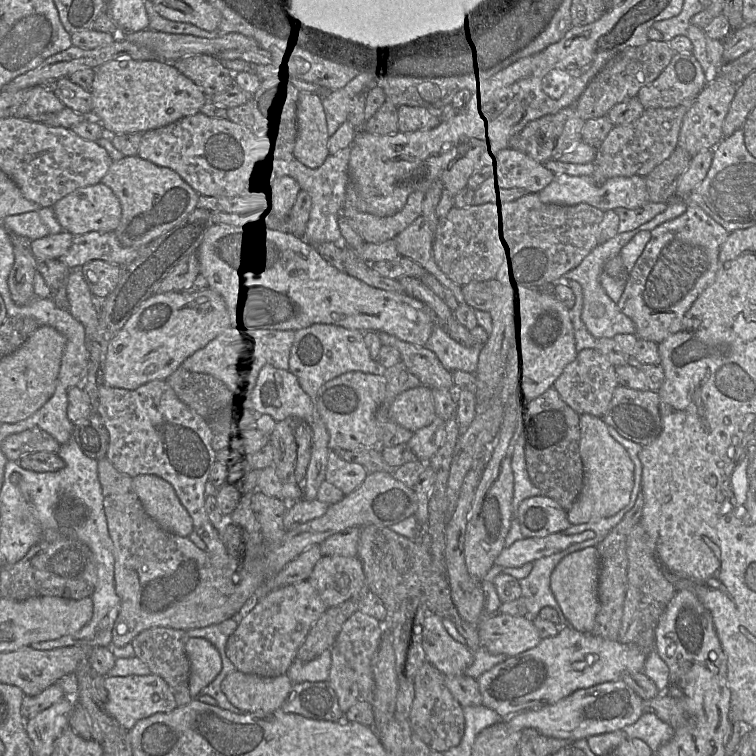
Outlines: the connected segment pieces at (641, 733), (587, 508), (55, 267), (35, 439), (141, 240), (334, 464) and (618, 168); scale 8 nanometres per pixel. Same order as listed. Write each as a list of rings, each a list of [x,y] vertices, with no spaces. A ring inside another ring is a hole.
[[[643,713],[632,725],[623,729],[629,739],[643,740],[656,753],[659,748],[671,740],[675,730],[652,713]]]
[[[580,415],[580,454],[584,469],[583,486],[571,508],[566,511],[573,525],[617,514],[628,505],[634,487],[634,463],[626,449],[610,435],[608,425],[602,418]]]
[[[60,259],[35,260],[37,271],[41,273],[44,281],[50,288],[50,297],[54,304],[58,308],[69,310],[67,285],[72,270]]]
[[[35,427],[7,436],[2,441],[1,449],[8,460],[19,461],[22,456],[34,452],[57,454],[60,446],[49,433]]]
[[[137,156],[113,162],[101,183],[108,186],[120,201],[122,215],[115,229],[125,247],[143,248],[182,222],[197,206],[199,194],[175,171]]]
[[[330,451],[326,480],[339,488],[345,495],[355,491],[366,479],[367,470],[360,464],[349,463]]]
[[[691,101],[673,108],[650,108],[636,120],[614,125],[605,140],[597,147],[592,175],[597,184],[614,177],[647,176],[656,166],[665,161],[678,146],[678,137],[683,118]]]

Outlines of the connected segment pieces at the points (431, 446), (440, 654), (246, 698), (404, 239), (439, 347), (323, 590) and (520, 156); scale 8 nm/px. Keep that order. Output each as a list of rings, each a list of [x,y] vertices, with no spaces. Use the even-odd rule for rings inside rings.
[[[436,416],[430,424],[413,432],[406,445],[414,452],[418,461],[426,463],[437,452],[445,437],[445,422]]]
[[[429,614],[423,621],[421,638],[426,662],[445,677],[463,675],[474,660],[473,652],[451,637],[442,619]]]
[[[235,670],[223,679],[221,690],[243,712],[274,713],[281,710],[292,685],[287,675],[264,678]]]
[[[420,215],[395,238],[399,256],[409,258],[432,274],[446,288],[451,290],[459,304],[466,303],[462,287],[453,282],[436,264],[433,257],[433,232],[427,220]]]
[[[438,324],[433,326],[431,335],[424,346],[437,355],[447,370],[451,372],[461,370],[467,373],[475,373],[482,348],[479,344],[473,346],[461,344]]]
[[[323,556],[308,581],[327,608],[357,599],[366,590],[366,578],[358,556]]]
[[[512,148],[495,155],[476,172],[493,177],[508,188],[524,189],[535,194],[546,188],[555,177],[544,164]]]

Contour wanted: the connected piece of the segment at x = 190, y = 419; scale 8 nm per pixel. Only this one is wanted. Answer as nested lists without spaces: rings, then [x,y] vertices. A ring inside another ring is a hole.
[[[153,380],[135,390],[109,387],[102,384],[99,388],[100,415],[108,433],[109,443],[106,458],[121,473],[131,478],[140,474],[156,475],[171,484],[181,504],[189,513],[195,531],[206,544],[206,552],[217,560],[229,560],[230,555],[213,527],[205,510],[205,487],[211,469],[218,460],[212,447],[214,432],[209,422],[185,405],[175,394],[166,380]]]

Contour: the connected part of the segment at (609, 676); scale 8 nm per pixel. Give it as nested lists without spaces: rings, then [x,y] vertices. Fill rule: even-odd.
[[[566,626],[561,627],[560,631],[556,636],[542,639],[536,647],[518,655],[508,657],[504,662],[499,663],[492,669],[483,673],[477,679],[477,682],[479,684],[480,693],[482,695],[482,705],[494,710],[502,719],[508,719],[509,717],[512,717],[513,715],[518,714],[520,712],[532,710],[545,705],[555,704],[556,702],[564,699],[565,697],[571,695],[577,690],[586,689],[605,682],[616,682],[620,680],[625,674],[643,672],[646,659],[647,655],[638,646],[634,644],[624,644],[618,640],[607,640],[592,633],[582,633],[575,630],[571,626]]]

